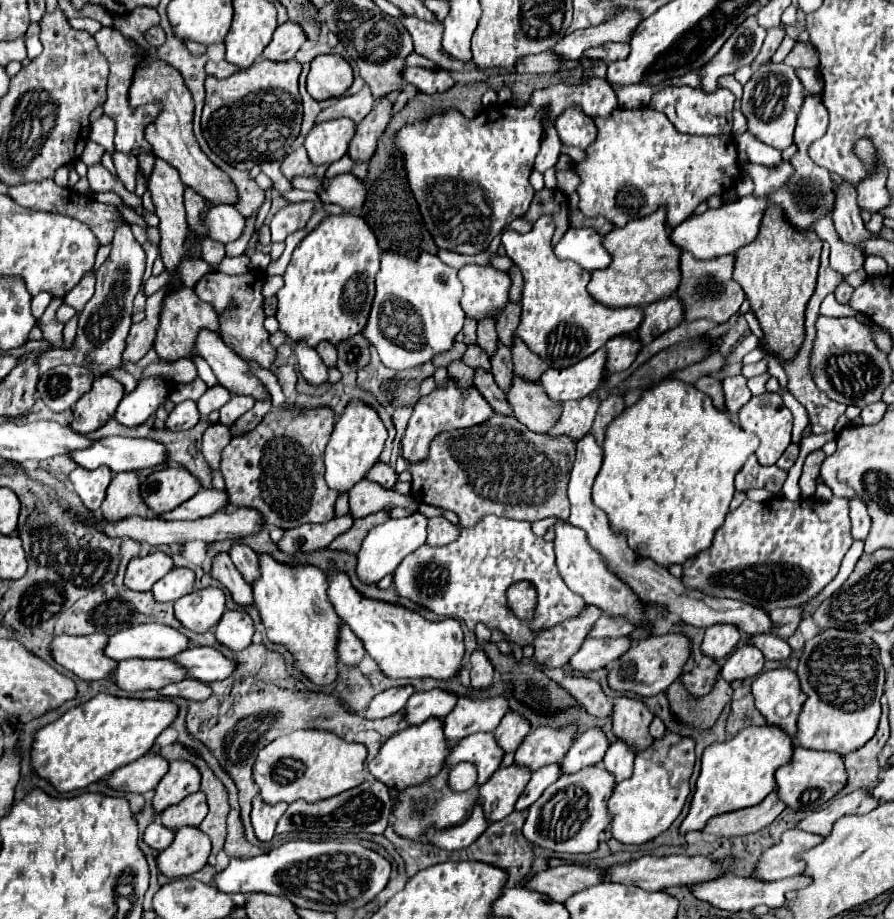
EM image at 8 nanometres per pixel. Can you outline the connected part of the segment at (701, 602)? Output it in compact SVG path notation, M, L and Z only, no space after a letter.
M586 433L578 443L576 443L576 461L570 473L570 485L568 485L568 497L572 503L570 509L570 517L566 519L568 525L580 527L582 531L586 531L588 543L602 553L602 557L606 557L606 563L610 569L614 569L618 573L618 577L628 583L636 595L648 603L648 605L658 605L662 609L666 609L668 613L674 613L680 617L680 621L694 625L694 627L712 627L716 623L728 623L728 625L736 625L740 631L748 633L748 635L758 635L758 633L770 633L772 629L772 621L768 617L768 613L764 613L762 609L756 609L744 601L738 599L720 599L720 597L710 597L704 595L698 589L688 589L680 579L676 579L668 569L656 565L654 561L648 559L638 559L624 543L624 537L612 533L606 513L602 509L596 509L592 503L592 483L600 471L602 465L602 447L596 443L592 433Z

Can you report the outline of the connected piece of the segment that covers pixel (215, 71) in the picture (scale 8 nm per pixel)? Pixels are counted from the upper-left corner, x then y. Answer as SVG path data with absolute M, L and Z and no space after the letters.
M208 61L206 65L206 73L216 77L216 79L224 79L224 77L230 77L234 73L238 73L240 67L232 65L232 63L226 63L226 61L220 61L220 63L214 63L214 61Z

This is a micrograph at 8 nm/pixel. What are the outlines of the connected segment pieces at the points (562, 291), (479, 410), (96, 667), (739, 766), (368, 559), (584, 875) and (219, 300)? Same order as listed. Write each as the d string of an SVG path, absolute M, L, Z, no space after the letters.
M542 215L532 231L528 231L526 235L520 235L512 229L506 229L502 233L502 245L506 249L506 255L516 263L516 267L522 271L524 275L524 291L522 291L522 321L518 327L518 337L530 347L530 351L534 351L536 355L540 355L550 367L570 367L582 359L586 359L588 355L592 355L596 349L604 347L604 343L616 335L624 335L624 333L634 333L642 319L644 319L644 309L642 307L606 307L598 301L592 299L592 295L586 291L586 285L590 281L590 273L580 269L580 265L576 265L574 261L560 261L554 251L552 251L552 239L554 235L554 221L546 215Z
M448 381L448 387L438 387L434 393L430 393L428 397L422 397L416 407L414 413L410 417L408 429L402 437L402 457L406 459L406 463L420 463L428 457L428 447L430 441L444 433L444 431L452 431L452 429L462 429L462 427L474 427L484 423L488 417L492 415L490 405L480 397L476 387L470 387L466 395L460 393L460 389L454 385L454 381Z
M104 633L82 637L56 635L48 651L58 665L72 671L76 677L84 681L94 681L108 677L110 669L116 667L116 661L108 661L108 657L100 653L100 649L104 649L104 641L108 641Z
M772 725L748 727L728 741L706 747L702 755L702 769L696 781L696 791L692 795L690 811L680 825L680 835L686 835L688 831L702 831L708 819L720 813L758 805L768 793L776 789L774 771L790 761L792 749L792 737L784 735L782 729Z
M414 513L404 519L388 519L386 523L374 527L368 531L368 535L362 541L362 547L358 551L358 563L356 563L356 575L366 585L376 585L382 577L394 573L394 569L402 563L406 555L410 555L414 549L424 545L426 541L426 517L422 513Z
M560 865L560 867L536 873L524 883L524 887L536 893L542 893L556 903L564 903L568 897L572 897L572 893L588 889L602 881L604 877L600 877L598 869L592 871L580 865Z
M250 271L246 275L226 275L226 273L206 273L194 287L196 295L210 303L218 317L220 317L220 337L222 341L244 361L256 361L260 367L272 371L284 391L284 395L290 399L296 391L296 371L292 365L278 365L274 367L276 361L276 353L272 349L272 345L268 343L270 333L264 329L264 311L262 311L262 303L264 297L260 293L264 285L264 273L262 271Z

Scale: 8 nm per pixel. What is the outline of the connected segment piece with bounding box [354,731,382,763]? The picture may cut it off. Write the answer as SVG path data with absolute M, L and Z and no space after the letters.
M360 731L360 733L356 733L354 741L366 745L366 749L368 749L368 759L366 759L366 763L370 763L370 761L376 757L376 753L378 753L378 749L380 749L380 745L382 745L382 737L380 737L380 733L376 733L376 731Z

